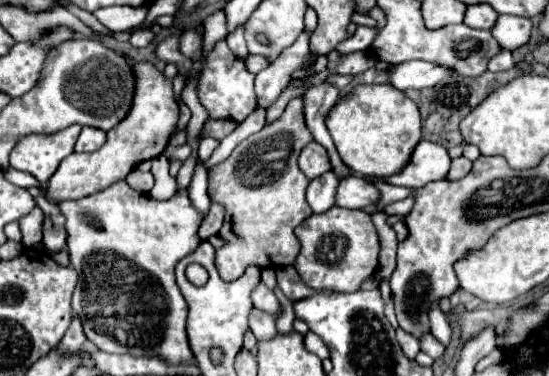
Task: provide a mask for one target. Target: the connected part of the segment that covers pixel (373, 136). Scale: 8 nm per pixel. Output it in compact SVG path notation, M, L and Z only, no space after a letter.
M389 84L357 86L331 108L327 128L343 164L371 178L387 178L401 172L421 140L421 116L417 106Z

